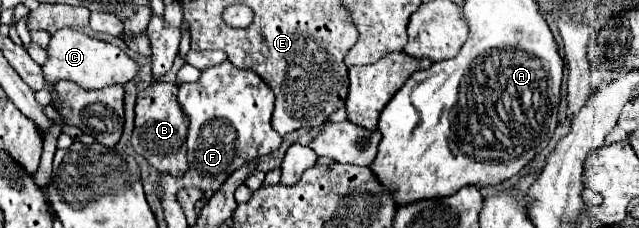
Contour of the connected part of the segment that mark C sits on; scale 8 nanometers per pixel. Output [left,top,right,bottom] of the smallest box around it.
[35,29,140,107]

